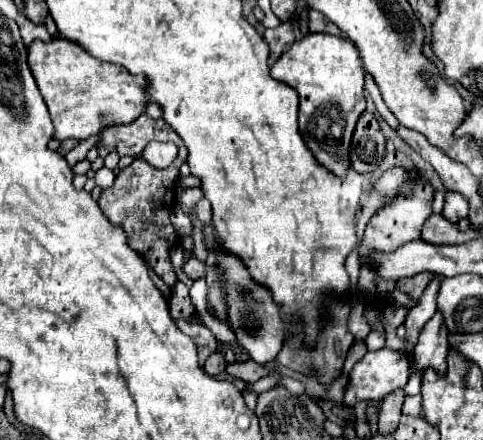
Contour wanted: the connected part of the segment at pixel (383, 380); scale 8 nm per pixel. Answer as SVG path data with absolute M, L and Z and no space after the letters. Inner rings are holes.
M381 348L367 352L351 370L345 404L363 400L383 400L409 380L409 360L403 352Z

